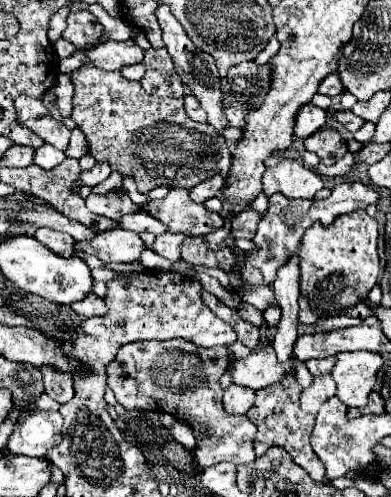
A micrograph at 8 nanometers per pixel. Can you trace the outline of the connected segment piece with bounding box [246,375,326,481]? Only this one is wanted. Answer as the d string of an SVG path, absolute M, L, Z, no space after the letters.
M286 375L280 383L274 383L256 391L256 401L252 409L246 413L248 419L258 427L258 433L254 437L256 457L262 457L270 447L284 447L292 455L292 459L302 469L308 471L308 475L314 481L324 481L326 475L322 469L322 461L318 461L318 457L314 457L314 451L310 449L310 433L314 429L314 417L302 413L298 405L300 393L302 393L302 387L292 375Z

